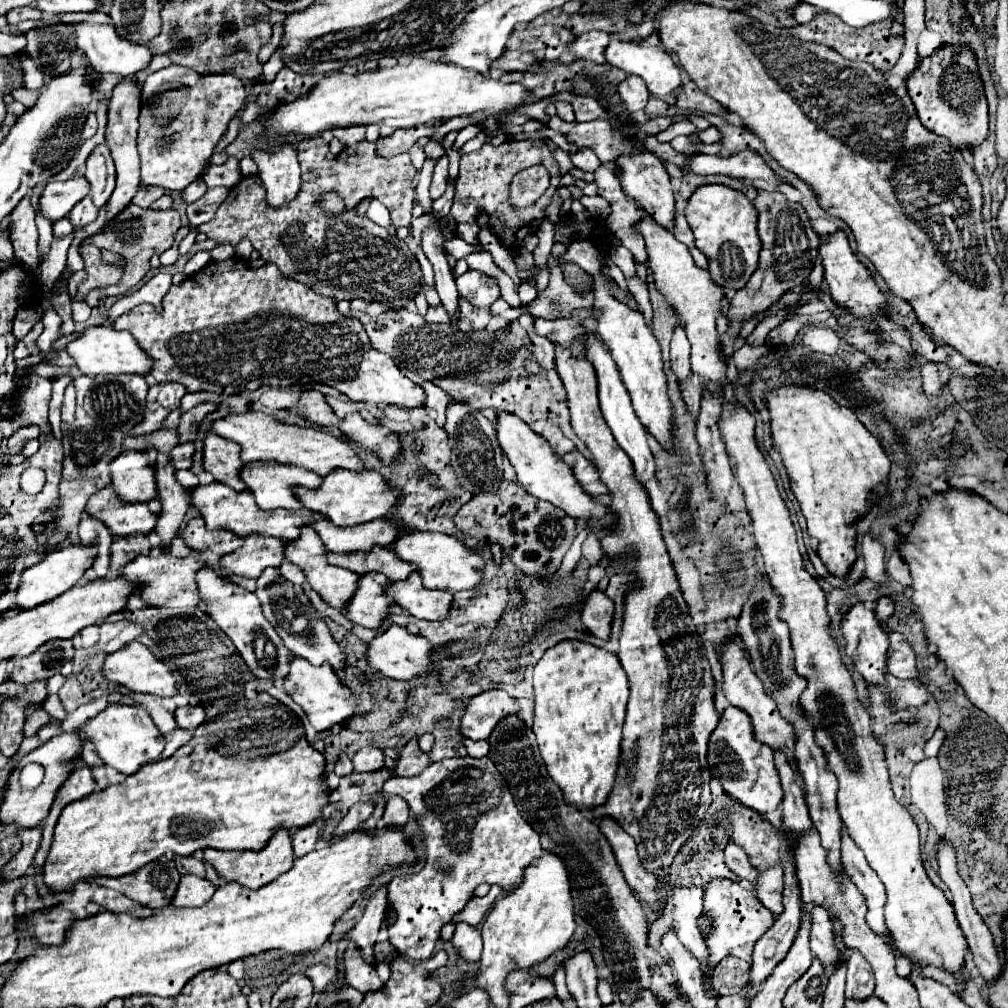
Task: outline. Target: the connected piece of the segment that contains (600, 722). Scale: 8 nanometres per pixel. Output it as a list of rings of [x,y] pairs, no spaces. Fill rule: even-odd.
[[[581,640],[561,642],[549,648],[537,662],[533,670],[533,686],[535,686],[533,732],[537,736],[537,744],[549,776],[561,788],[565,802],[569,802],[571,806],[577,806],[579,810],[583,808],[593,810],[605,804],[615,784],[617,764],[621,756],[621,728],[625,722],[625,708],[629,700],[627,674],[623,672],[619,658],[589,642]]]

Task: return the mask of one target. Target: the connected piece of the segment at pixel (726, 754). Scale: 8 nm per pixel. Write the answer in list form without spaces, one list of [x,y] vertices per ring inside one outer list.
[[[729,706],[723,712],[719,726],[709,738],[707,762],[711,766],[711,774],[721,780],[723,790],[735,800],[739,800],[743,806],[759,810],[759,814],[767,814],[783,802],[783,788],[779,772],[775,768],[773,750],[751,736],[751,720],[747,718],[747,714],[743,714],[743,710],[739,712],[733,706]]]

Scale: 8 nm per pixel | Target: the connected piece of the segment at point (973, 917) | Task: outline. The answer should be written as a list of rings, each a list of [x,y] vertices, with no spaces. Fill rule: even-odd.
[[[939,842],[939,876],[941,880],[949,886],[951,894],[953,894],[953,908],[955,908],[955,914],[957,914],[957,920],[959,920],[959,926],[967,938],[967,944],[973,952],[973,960],[975,960],[975,966],[979,970],[979,974],[989,982],[993,978],[997,978],[1001,974],[1001,960],[997,956],[997,950],[995,950],[995,944],[993,944],[993,936],[989,932],[989,928],[985,926],[983,918],[979,916],[979,912],[973,908],[971,904],[971,894],[965,886],[965,882],[961,880],[961,876],[957,874],[957,862],[955,862],[955,852],[953,848],[947,844],[947,842]]]

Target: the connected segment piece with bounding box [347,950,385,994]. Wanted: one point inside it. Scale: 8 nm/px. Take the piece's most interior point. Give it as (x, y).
(359, 975)

